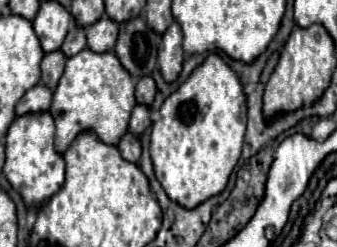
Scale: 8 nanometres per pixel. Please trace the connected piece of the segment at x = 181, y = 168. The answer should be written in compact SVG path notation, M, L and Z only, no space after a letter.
M210 53L198 67L194 67L190 77L170 97L166 97L160 107L160 115L162 117L152 125L150 137L154 173L172 201L192 209L226 187L230 173L240 159L246 131L246 95L242 91L242 83L218 53Z

